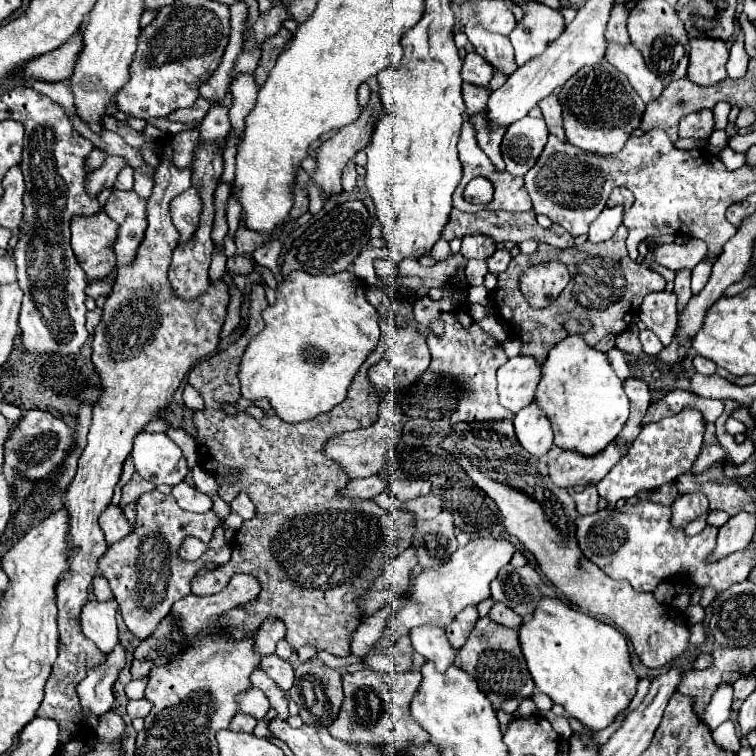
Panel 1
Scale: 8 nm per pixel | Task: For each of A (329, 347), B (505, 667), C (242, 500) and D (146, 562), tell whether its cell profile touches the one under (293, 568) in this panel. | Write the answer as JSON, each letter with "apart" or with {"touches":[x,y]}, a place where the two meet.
{"A":{"touches":[334,406]},"B":"apart","C":{"touches":[251,502]},"D":{"touches":[230,555]}}

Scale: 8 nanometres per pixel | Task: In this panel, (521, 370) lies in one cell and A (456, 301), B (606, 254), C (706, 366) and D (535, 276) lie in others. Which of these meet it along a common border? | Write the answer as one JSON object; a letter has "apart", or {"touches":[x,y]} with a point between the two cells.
{"A":{"touches":[497,389]},"B":{"touches":[532,356]},"C":"apart","D":"apart"}

